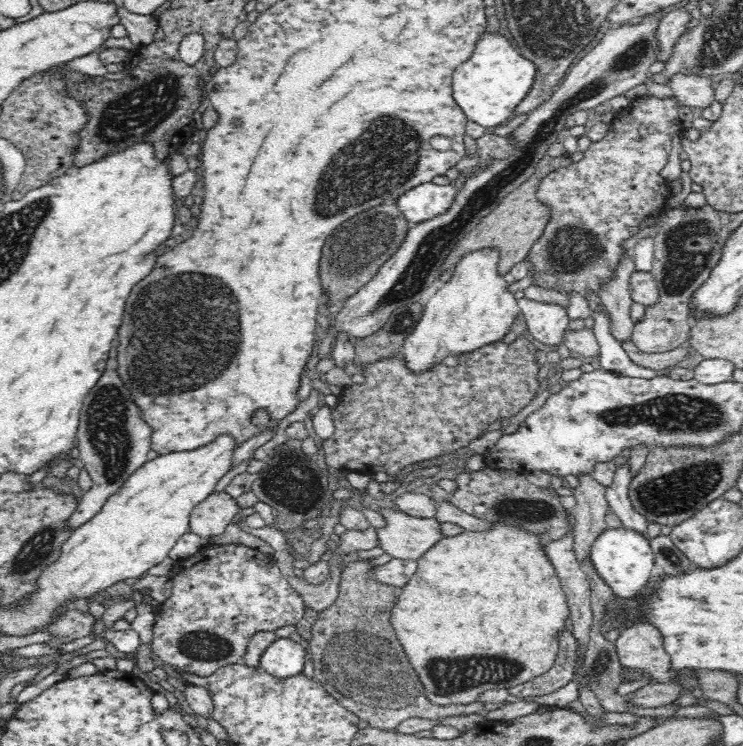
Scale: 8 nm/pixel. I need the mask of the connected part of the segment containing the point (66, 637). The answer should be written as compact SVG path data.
M70 606L66 611L57 613L57 622L42 628L53 634L53 639L48 642L52 648L59 650L63 643L76 638L84 638L88 636L94 629L95 619L91 614L82 614Z

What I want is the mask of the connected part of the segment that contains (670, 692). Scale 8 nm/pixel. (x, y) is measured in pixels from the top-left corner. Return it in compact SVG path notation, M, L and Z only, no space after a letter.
M670 682L670 684L648 684L636 692L625 696L627 702L641 707L664 706L676 701L681 695L680 692L688 688L687 684Z

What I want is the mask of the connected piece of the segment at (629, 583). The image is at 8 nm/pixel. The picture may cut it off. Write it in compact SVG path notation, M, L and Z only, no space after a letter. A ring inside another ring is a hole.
M624 527L606 528L596 540L590 554L592 565L620 601L634 598L658 572L651 542L639 532Z

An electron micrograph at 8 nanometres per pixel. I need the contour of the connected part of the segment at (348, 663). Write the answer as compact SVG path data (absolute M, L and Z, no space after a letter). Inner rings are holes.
M360 561L344 564L336 602L328 610L317 614L317 620L310 630L310 649L307 650L310 652L313 662L315 680L320 682L326 692L344 708L353 712L359 720L365 720L368 722L368 726L381 730L394 730L403 720L416 716L430 720L441 720L448 716L478 713L483 709L484 702L440 706L432 704L426 697L424 686L416 676L415 670L406 665L405 652L395 630L389 623L391 610L397 602L401 588L382 584L382 582L370 578L374 568L374 565Z

